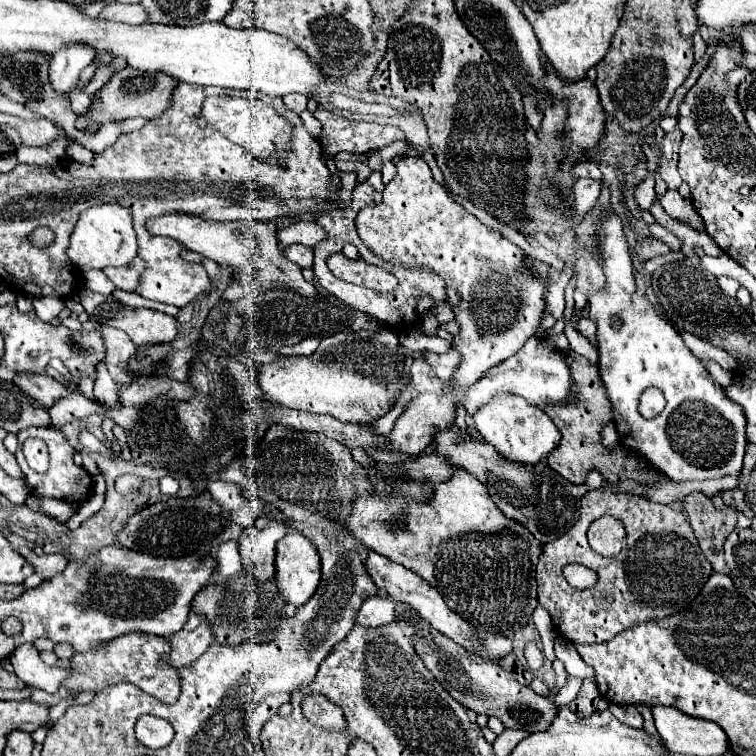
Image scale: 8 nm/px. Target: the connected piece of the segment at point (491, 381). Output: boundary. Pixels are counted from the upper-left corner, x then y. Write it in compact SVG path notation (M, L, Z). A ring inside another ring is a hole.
M531 337L517 355L497 363L485 375L465 389L465 411L473 415L477 407L485 405L497 391L509 391L525 397L529 403L543 407L543 403L565 403L571 397L571 377L563 355L549 347L541 337Z

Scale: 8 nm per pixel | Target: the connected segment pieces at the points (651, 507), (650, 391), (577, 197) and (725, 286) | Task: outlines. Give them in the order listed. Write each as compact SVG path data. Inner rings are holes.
M589 491L581 499L581 515L579 521L561 537L549 541L543 545L543 553L537 563L537 595L539 603L551 613L555 629L569 641L573 643L603 643L613 639L613 635L629 629L631 625L651 621L651 619L663 619L667 615L673 615L681 609L685 609L695 595L701 591L705 581L711 575L711 565L705 559L703 551L697 545L697 539L693 535L693 529L689 525L689 519L683 509L669 507L669 505L659 505L651 503L647 499L635 497L635 495L625 495L625 493L611 493L611 491ZM611 515L619 521L623 521L625 531L627 531L627 545L621 549L617 557L601 557L597 555L589 543L587 543L587 529L589 525L603 517ZM569 563L579 563L597 573L597 583L585 591L573 589L565 577L563 577L563 567Z
M655 387L648 388L643 392L641 402L643 402L643 417L645 419L653 419L665 409L665 397Z
M577 179L573 189L573 213L575 217L581 221L597 203L597 197L601 193L601 181L595 181L595 179Z
M719 277L717 283L719 283L719 287L721 287L721 291L723 291L725 297L735 297L737 291L739 291L739 287L741 287L735 279L729 279L729 277Z

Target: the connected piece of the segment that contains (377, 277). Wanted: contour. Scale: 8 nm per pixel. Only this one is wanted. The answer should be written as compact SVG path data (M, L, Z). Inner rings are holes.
M343 253L331 255L327 259L327 265L333 271L333 275L343 279L343 281L363 285L363 287L369 287L369 289L377 289L377 291L397 289L397 277L395 275L383 271L377 265L365 263L365 261L351 261Z

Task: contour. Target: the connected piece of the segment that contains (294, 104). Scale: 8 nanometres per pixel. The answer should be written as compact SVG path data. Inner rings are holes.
M301 93L285 95L285 97L283 97L283 103L287 105L287 109L295 111L297 115L301 115L301 113L307 109L307 95L301 95Z

